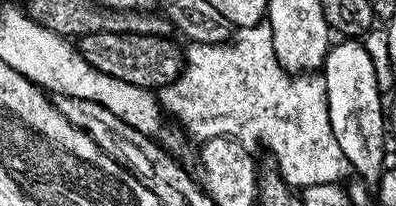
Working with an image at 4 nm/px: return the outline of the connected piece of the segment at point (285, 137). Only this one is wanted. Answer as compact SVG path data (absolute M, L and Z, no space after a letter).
M268 24L246 26L236 31L235 37L226 43L203 43L194 45L185 55L185 66L171 84L161 87L159 101L197 137L235 138L238 142L254 144L262 142L273 153L275 168L283 180L294 188L315 184L341 184L354 173L351 164L343 156L335 140L329 119L328 96L325 81L317 72L294 76L283 69L275 56L273 33Z

